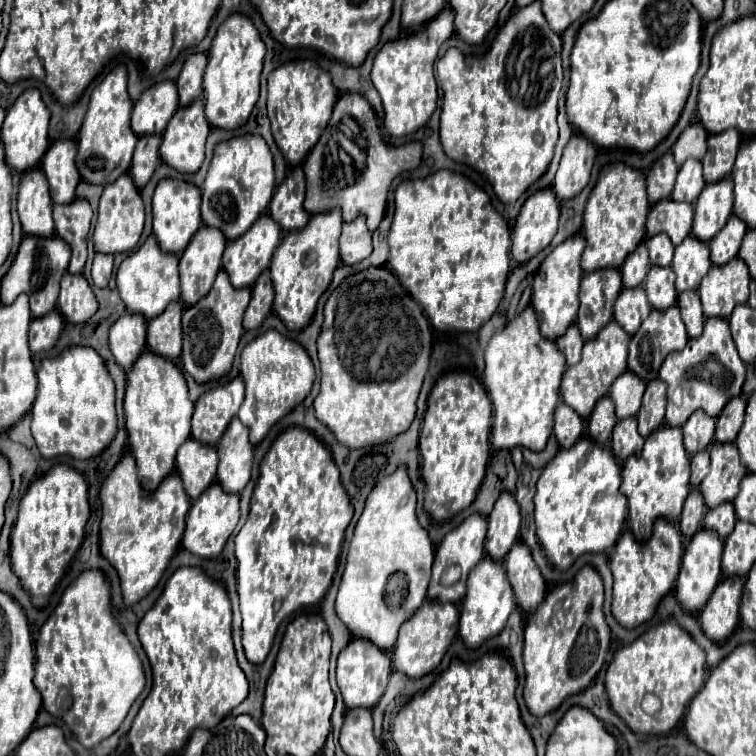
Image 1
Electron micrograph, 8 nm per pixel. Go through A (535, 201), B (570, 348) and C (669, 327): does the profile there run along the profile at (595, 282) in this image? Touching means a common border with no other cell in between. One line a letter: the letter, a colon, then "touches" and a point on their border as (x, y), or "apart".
A: apart
B: touches (579, 331)
C: apart

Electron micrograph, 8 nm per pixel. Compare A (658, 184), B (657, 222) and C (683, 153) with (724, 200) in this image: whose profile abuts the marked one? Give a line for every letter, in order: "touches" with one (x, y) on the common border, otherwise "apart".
A: apart
B: touches (692, 219)
C: apart

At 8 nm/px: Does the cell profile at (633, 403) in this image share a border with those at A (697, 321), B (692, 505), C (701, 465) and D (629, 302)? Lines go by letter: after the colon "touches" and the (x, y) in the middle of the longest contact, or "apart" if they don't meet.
A: apart
B: apart
C: apart
D: apart

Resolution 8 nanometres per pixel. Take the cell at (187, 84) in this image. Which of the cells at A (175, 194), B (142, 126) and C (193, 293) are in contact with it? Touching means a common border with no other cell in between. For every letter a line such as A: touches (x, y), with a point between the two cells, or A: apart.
A: apart
B: touches (176, 92)
C: apart

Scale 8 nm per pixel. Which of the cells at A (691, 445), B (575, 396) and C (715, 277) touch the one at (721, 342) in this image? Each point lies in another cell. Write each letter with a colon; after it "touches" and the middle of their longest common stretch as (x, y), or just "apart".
A: touches (694, 412)
B: apart
C: touches (717, 316)

